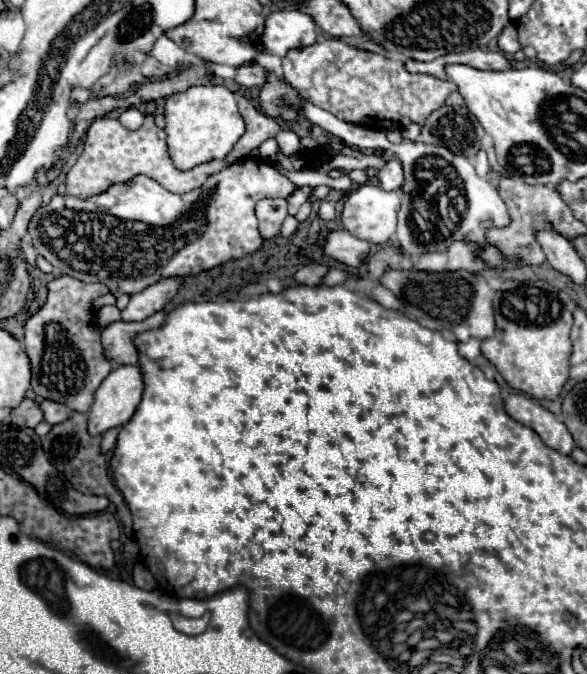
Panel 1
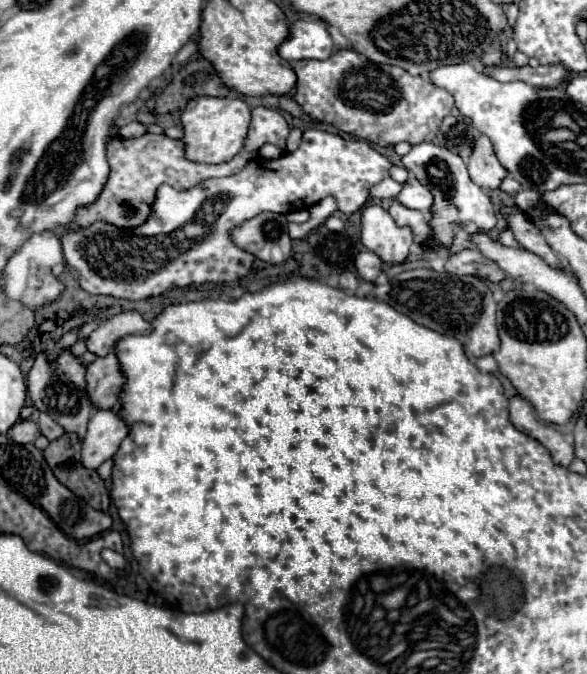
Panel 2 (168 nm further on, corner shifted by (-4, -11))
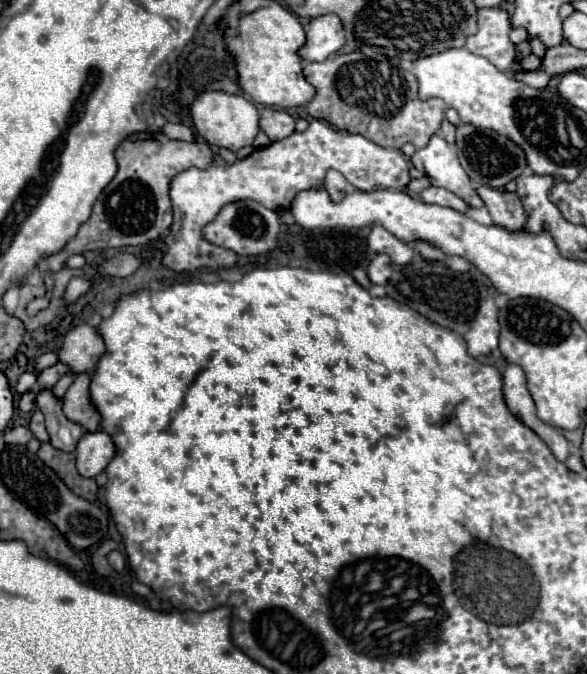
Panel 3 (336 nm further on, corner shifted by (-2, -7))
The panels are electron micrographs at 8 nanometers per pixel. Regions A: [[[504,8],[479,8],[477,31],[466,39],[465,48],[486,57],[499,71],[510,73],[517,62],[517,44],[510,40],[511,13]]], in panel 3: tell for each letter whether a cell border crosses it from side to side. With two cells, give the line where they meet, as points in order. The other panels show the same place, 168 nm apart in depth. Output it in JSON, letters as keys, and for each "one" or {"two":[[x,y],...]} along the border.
{"A":"one"}

